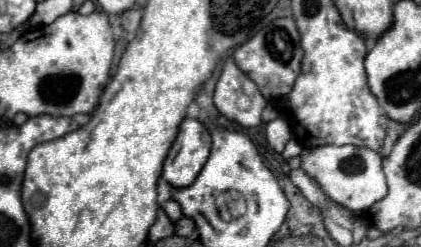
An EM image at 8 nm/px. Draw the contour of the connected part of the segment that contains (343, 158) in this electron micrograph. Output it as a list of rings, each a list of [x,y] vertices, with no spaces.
[[[323,145],[305,149],[301,153],[301,167],[319,181],[325,195],[339,205],[351,209],[355,215],[365,215],[367,209],[387,195],[387,183],[381,169],[381,155],[367,147],[357,145]]]

